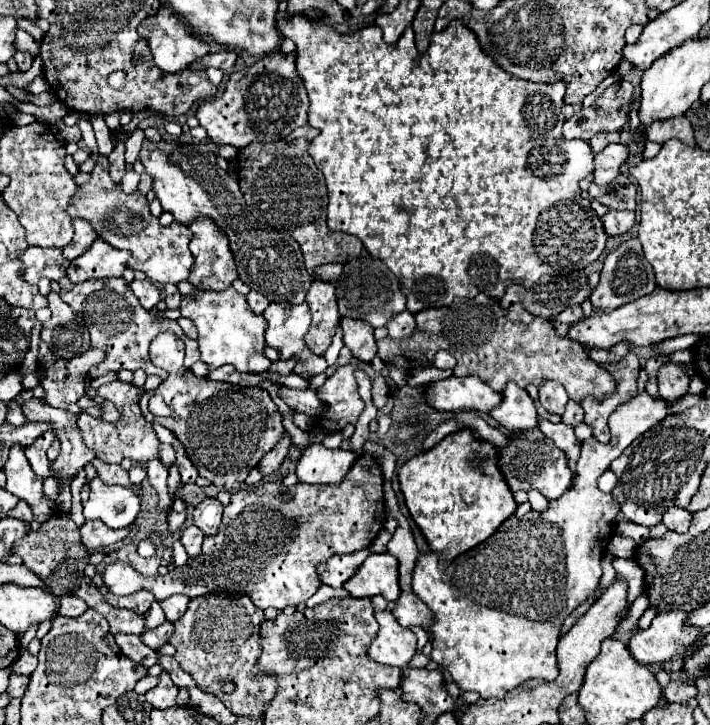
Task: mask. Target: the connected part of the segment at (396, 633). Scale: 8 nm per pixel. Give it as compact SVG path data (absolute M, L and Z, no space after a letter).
M388 609L376 613L376 621L380 623L380 633L368 647L368 655L384 665L408 665L416 655L416 635L410 629L400 627Z

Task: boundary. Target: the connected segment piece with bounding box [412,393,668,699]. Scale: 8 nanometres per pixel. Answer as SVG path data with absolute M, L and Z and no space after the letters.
M638 393L630 401L622 403L622 407L618 407L608 419L612 435L610 441L600 443L590 437L582 443L582 451L576 461L574 485L562 497L548 501L548 509L544 511L532 509L522 519L516 515L508 517L494 535L470 549L470 557L460 557L460 581L452 579L452 569L444 573L438 569L438 553L432 551L418 555L412 589L432 611L434 620L428 631L432 633L434 645L430 657L450 671L460 691L476 691L482 699L502 699L508 691L530 679L538 677L552 681L558 675L556 643L560 627L564 619L598 587L602 577L600 557L612 537L612 523L620 513L620 504L612 499L610 493L602 493L596 481L636 437L660 423L666 415L666 403L650 397L648 393Z

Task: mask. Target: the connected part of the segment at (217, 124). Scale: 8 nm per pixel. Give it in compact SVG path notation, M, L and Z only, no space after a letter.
M276 51L274 55L264 55L254 65L232 73L228 83L226 83L226 89L224 89L222 97L202 101L200 107L196 109L196 117L198 117L200 125L208 131L208 137L216 145L228 143L236 149L242 149L252 141L278 141L278 139L284 139L294 129L306 125L308 95L306 95L306 89L304 89L300 77L298 77L298 73L296 73L294 59L296 59L294 55L282 55L282 53Z

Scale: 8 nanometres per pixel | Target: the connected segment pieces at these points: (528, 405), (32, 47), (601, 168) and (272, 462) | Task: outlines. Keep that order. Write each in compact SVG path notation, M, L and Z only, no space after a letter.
M516 383L506 385L506 391L502 391L502 403L490 415L510 431L526 431L538 427L536 403L528 391L520 389Z
M20 28L16 30L14 44L16 50L28 51L34 58L40 54L39 43L37 43L30 34Z
M620 143L608 145L600 153L596 153L594 155L594 163L596 163L594 183L596 185L612 183L620 175L620 167L626 163L626 159L628 159L628 147Z
M284 433L282 439L274 445L274 449L270 453L266 453L260 461L260 469L264 473L264 477L268 477L272 471L276 471L280 467L280 463L284 461L286 453L288 453L288 447L290 447L290 433Z

